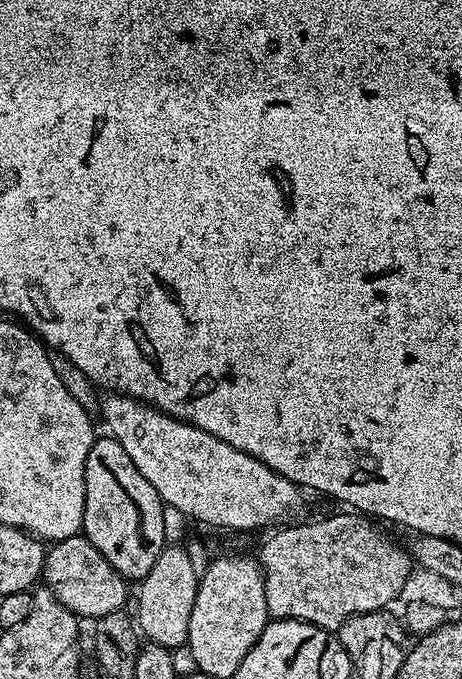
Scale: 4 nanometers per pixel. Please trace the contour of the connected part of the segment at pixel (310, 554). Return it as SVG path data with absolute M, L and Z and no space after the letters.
M344 510L341 516L328 516L313 524L296 524L293 528L281 527L276 530L281 532L273 531L273 536L261 546L258 553L260 569L264 571L269 617L301 620L319 628L339 630L351 616L387 609L388 603L401 595L403 584L414 571L414 561L408 555L407 547L400 545L399 548L375 526L377 527L369 517Z

